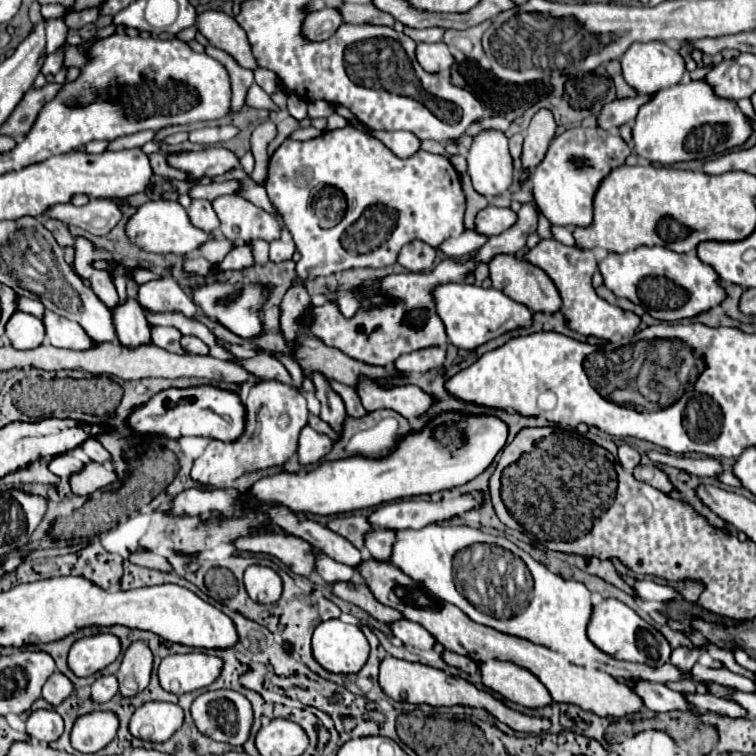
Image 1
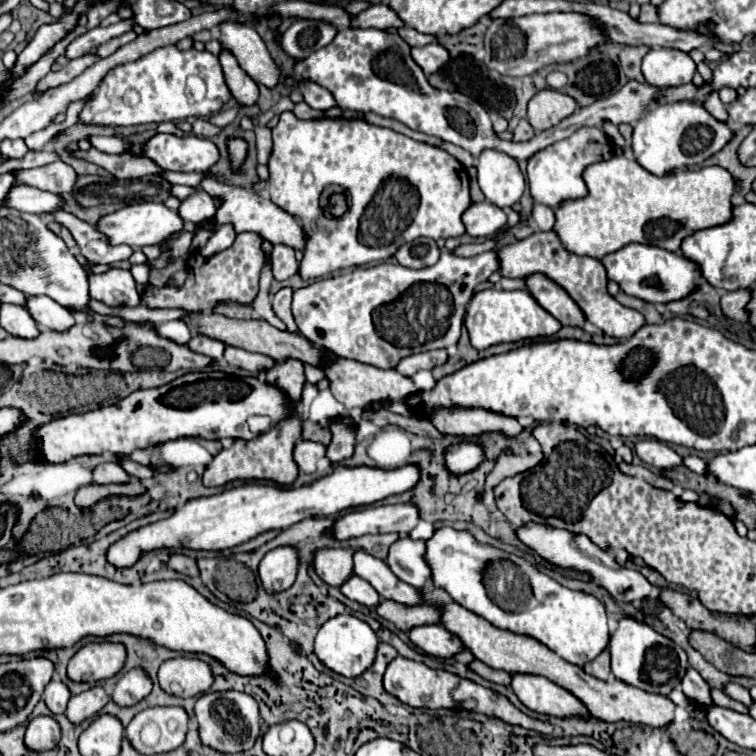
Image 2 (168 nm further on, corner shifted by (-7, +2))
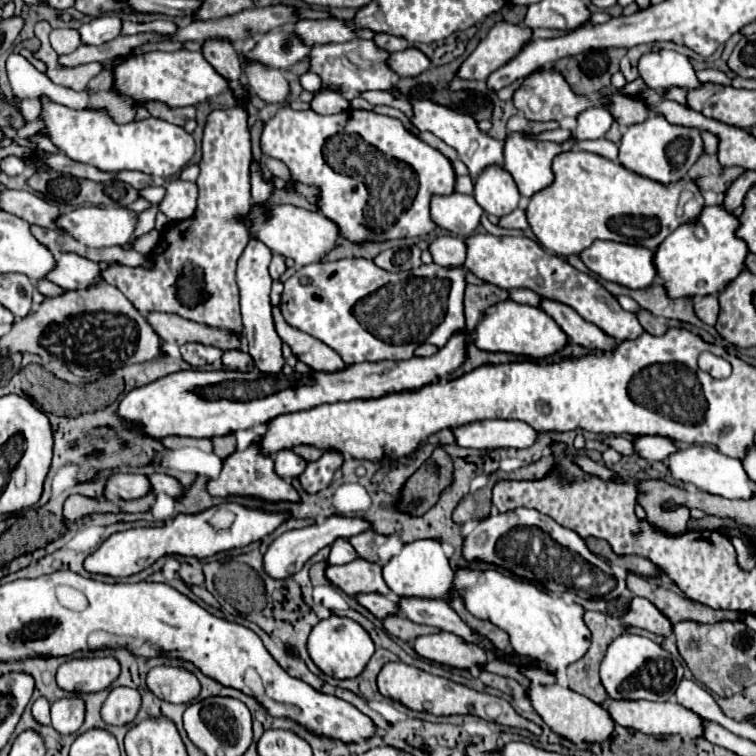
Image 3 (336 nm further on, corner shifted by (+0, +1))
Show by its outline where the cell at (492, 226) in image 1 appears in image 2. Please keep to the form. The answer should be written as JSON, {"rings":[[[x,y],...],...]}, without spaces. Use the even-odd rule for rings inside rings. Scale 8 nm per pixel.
{"rings":[[[484,200],[478,204],[472,204],[468,212],[464,212],[464,226],[466,232],[474,238],[490,238],[500,228],[506,226],[506,212],[492,202]]]}

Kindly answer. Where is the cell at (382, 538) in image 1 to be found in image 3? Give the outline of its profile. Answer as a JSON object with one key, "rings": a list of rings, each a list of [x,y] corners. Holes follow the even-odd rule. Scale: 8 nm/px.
{"rings":[[[421,539],[403,545],[401,553],[393,557],[385,567],[383,567],[383,579],[389,585],[389,589],[403,599],[409,597],[425,597],[425,599],[443,599],[451,601],[455,595],[453,589],[453,569],[443,553],[443,547],[439,541],[433,539]]]}

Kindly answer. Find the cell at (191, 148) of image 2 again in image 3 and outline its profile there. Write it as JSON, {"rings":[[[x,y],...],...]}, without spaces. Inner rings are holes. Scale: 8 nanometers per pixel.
{"rings":[[[41,97],[41,115],[45,127],[39,131],[45,135],[61,153],[69,159],[93,165],[105,173],[119,171],[141,171],[147,175],[171,177],[177,175],[193,157],[195,143],[193,137],[183,129],[169,121],[147,117],[131,123],[115,123],[107,109],[69,109],[51,101],[49,97]]]}

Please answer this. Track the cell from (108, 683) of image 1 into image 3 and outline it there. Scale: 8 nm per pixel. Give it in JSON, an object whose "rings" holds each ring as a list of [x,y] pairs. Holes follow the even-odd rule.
{"rings":[[[79,697],[57,699],[51,703],[51,727],[61,735],[71,735],[83,725],[85,703]]]}

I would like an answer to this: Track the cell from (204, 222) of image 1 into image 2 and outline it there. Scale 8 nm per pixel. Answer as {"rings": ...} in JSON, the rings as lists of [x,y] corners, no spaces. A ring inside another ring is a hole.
{"rings":[[[200,190],[200,192],[194,192],[192,196],[188,196],[186,200],[182,200],[178,212],[184,220],[190,220],[190,222],[202,224],[202,226],[210,226],[210,224],[214,224],[216,204],[214,204],[212,196],[208,196],[204,190]]]}

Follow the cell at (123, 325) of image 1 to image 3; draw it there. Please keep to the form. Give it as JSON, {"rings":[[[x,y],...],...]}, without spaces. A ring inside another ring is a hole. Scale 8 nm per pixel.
{"rings":[[[61,253],[55,259],[55,267],[47,273],[45,279],[63,289],[85,289],[85,285],[99,281],[99,271],[99,265],[85,257],[79,257],[75,253]]]}

